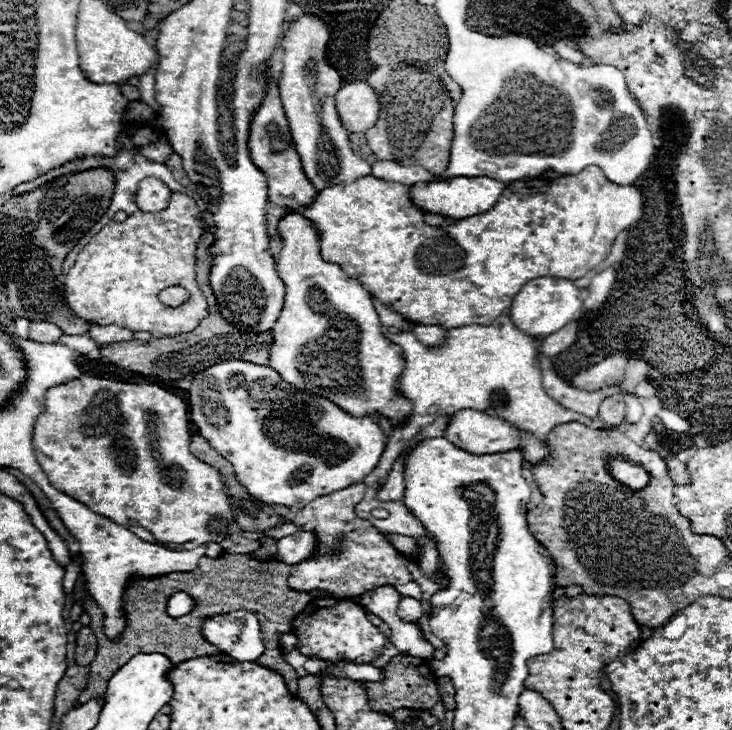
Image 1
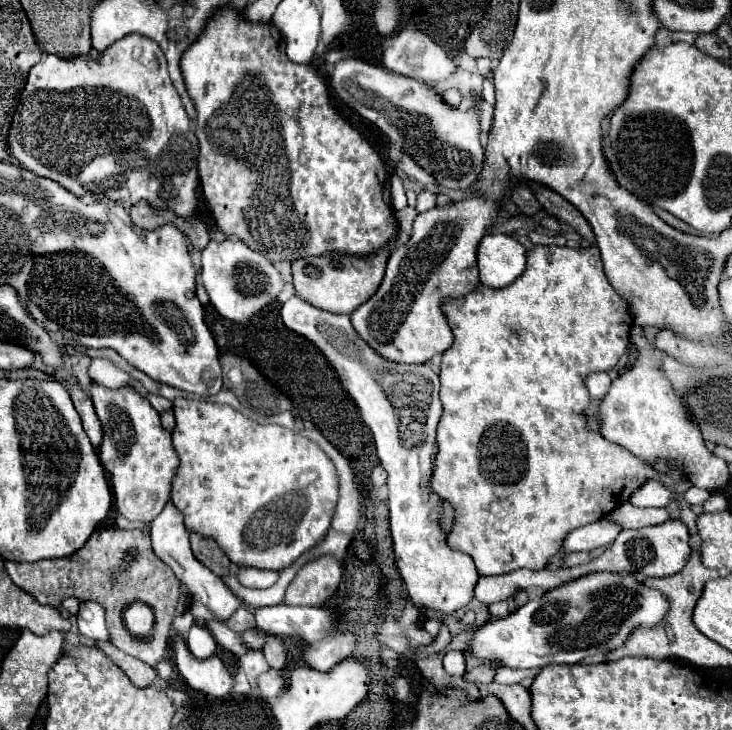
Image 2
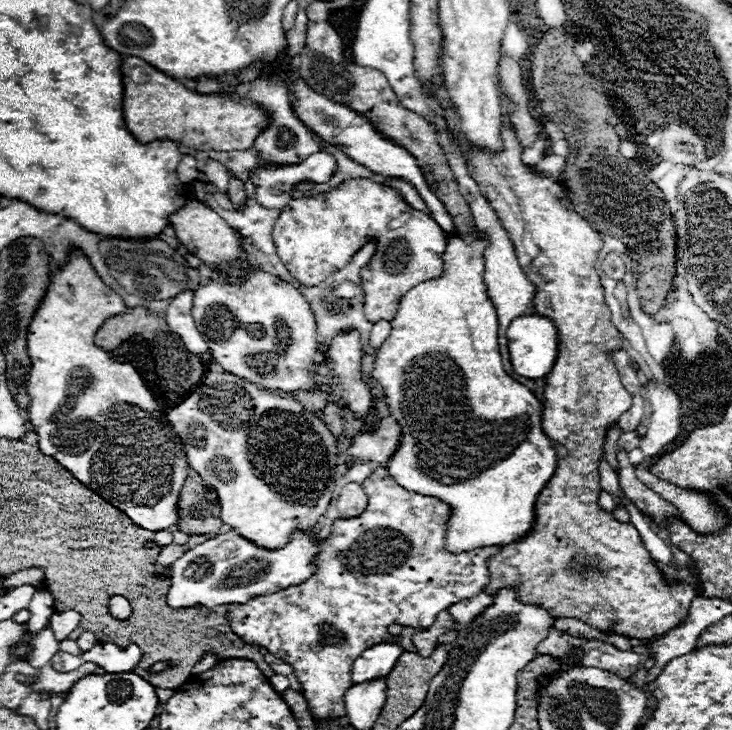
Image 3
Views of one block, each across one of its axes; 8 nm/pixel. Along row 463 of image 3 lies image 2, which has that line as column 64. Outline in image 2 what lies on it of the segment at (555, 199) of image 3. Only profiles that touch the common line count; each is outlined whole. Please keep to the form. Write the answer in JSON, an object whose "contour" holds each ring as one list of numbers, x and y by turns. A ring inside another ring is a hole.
{"contour":[[104,528,94,532,82,550,66,558,52,558,46,562,6,562,10,578,22,590,34,594,40,604,50,604,60,608,62,600,76,596,78,600,94,600,106,608,106,624,110,630,110,640,122,652,156,666,166,656,170,622,188,610,188,590,174,576,172,568,166,566,150,546,150,536,142,530,118,530],[134,600,146,602,154,612,154,628,150,638,134,638,122,626,122,612]]}

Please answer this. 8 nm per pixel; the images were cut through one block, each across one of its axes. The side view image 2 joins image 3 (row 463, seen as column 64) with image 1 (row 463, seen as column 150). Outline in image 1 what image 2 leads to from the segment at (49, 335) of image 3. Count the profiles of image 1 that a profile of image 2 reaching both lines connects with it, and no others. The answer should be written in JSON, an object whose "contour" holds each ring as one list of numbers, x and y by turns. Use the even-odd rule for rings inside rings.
{"contour":[[82,376,78,380,70,380,64,382,62,386,50,388,46,392,46,410,38,416,38,422,34,426,34,452,38,454,38,462,42,466,42,470,46,470,46,476,50,478,50,482,62,490,64,494,70,494,74,500,86,504,90,510,110,518,112,522,118,522,120,526,126,526,128,530,132,530,138,538,146,540,146,542,154,542,154,544,162,544,162,546,180,546,178,550,192,550,200,544,208,544,208,542,216,542,220,544,224,538,228,538,230,534,234,534,238,530,236,520,232,516,230,510,230,502,224,490,224,482,222,482,222,474,216,468,210,468,206,462,200,462,192,452,190,452,190,426,188,426,188,406,182,398,178,398,176,394,154,386,154,384,124,384,124,382,112,382,112,380,104,380,104,378,94,378,94,376]]}

